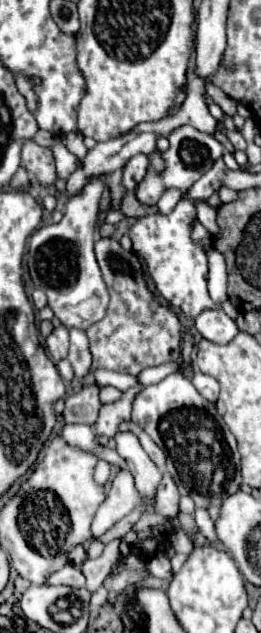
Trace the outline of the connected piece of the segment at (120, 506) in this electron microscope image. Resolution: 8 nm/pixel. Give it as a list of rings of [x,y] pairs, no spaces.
[[[121,470],[111,482],[111,490],[93,518],[93,524],[91,524],[93,538],[99,538],[109,528],[113,528],[123,516],[127,516],[137,506],[137,502],[139,502],[139,492],[135,490],[131,472]]]

